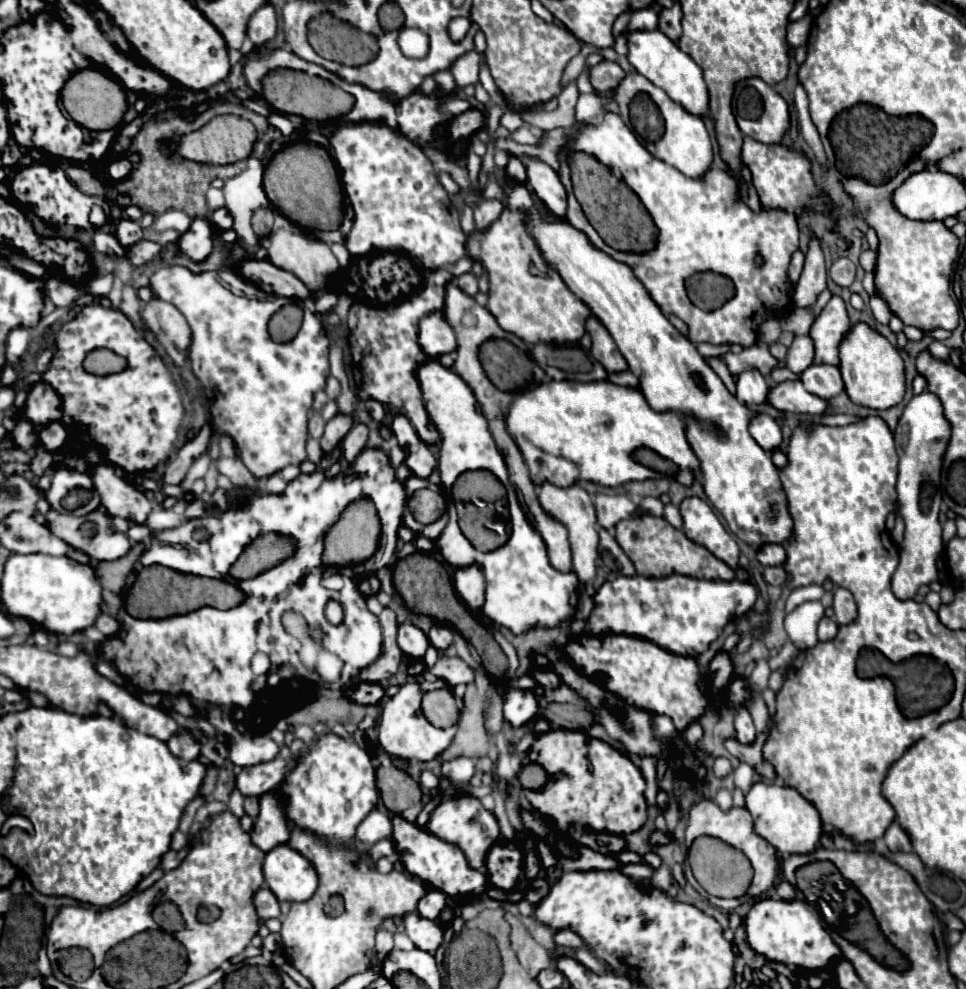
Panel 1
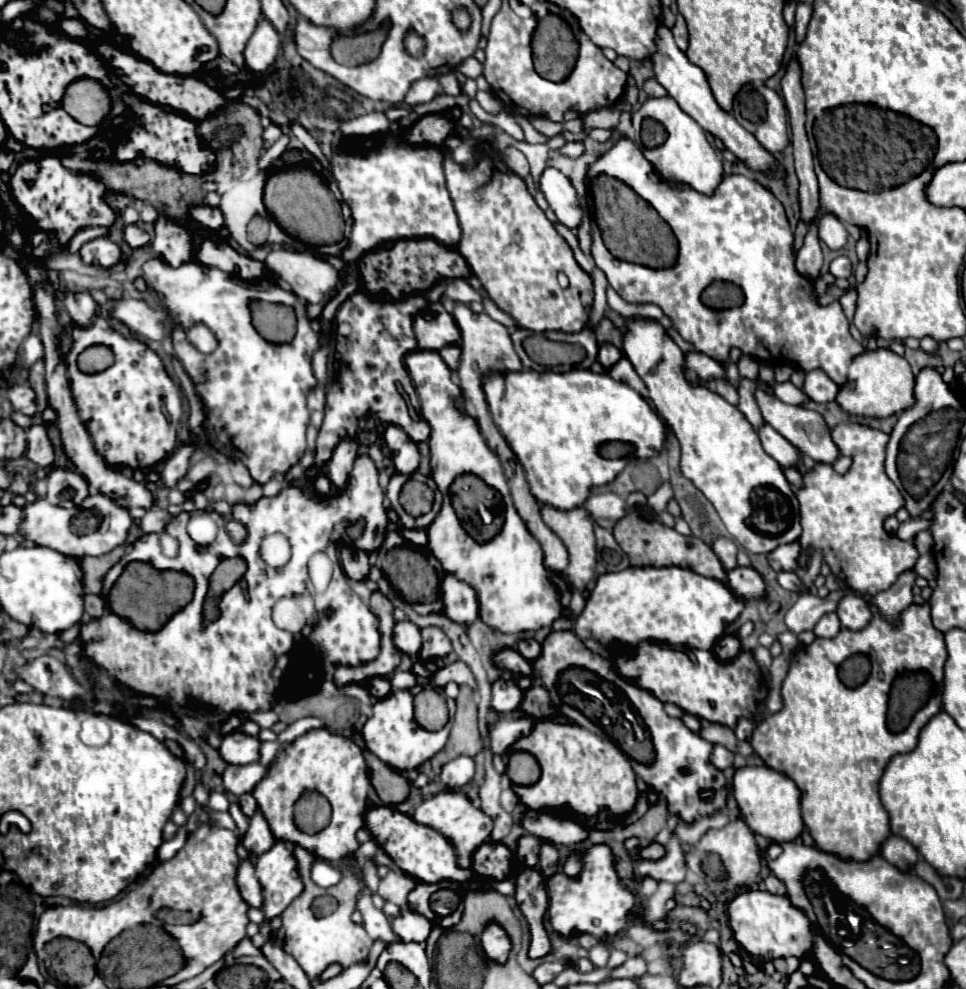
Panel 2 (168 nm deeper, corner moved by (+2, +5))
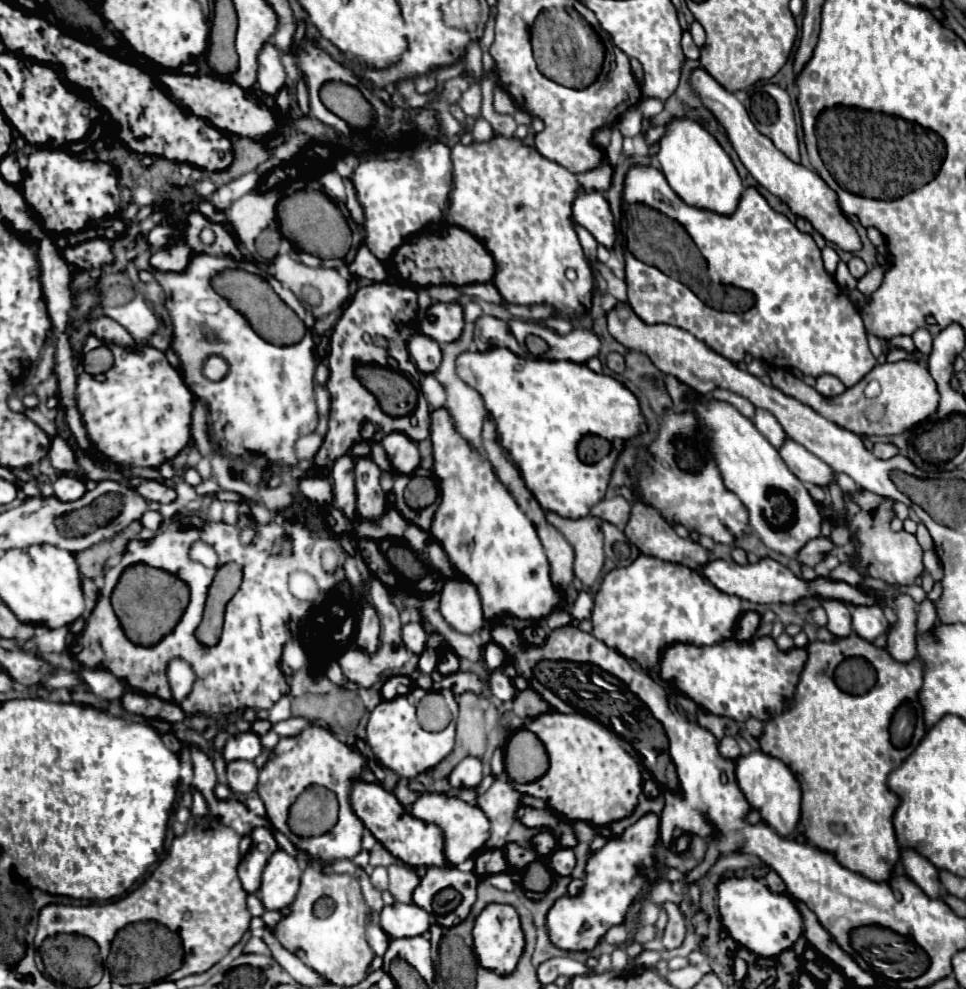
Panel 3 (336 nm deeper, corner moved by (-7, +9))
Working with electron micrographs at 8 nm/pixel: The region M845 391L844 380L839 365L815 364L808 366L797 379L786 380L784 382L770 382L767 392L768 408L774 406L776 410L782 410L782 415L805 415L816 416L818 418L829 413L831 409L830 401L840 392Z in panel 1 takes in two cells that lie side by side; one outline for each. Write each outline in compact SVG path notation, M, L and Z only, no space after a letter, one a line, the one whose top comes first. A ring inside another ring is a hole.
M812 363L798 378L805 390L828 401L845 391L839 365Z
M799 378L770 382L766 400L768 408L774 406L776 410L782 410L782 415L810 414L820 418L831 409L830 401L805 390Z

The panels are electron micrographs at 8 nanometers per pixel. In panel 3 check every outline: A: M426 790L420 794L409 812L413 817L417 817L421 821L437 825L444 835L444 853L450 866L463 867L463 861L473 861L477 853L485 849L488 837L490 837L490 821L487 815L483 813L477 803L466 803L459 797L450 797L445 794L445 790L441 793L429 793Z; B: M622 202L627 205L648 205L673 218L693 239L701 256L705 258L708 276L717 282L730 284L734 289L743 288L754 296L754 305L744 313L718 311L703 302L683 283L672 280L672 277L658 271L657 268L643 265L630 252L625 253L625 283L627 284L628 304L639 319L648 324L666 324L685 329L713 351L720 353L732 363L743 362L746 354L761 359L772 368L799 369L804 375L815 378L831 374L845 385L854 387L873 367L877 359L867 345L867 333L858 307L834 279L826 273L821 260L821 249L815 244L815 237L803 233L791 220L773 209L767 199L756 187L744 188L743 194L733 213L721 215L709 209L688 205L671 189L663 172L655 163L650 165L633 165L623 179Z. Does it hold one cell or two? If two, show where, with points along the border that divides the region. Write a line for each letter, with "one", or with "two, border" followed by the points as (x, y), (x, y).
A: one
B: one

